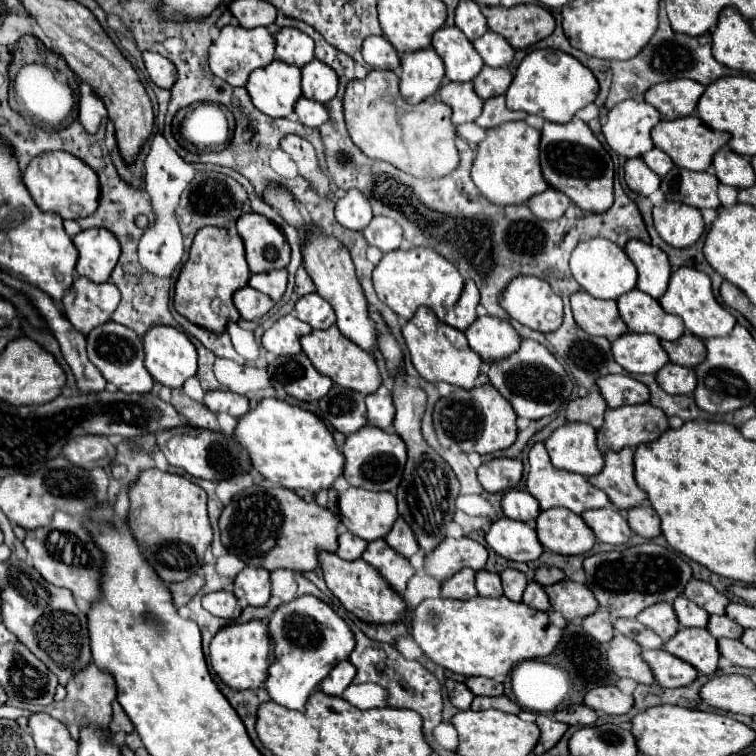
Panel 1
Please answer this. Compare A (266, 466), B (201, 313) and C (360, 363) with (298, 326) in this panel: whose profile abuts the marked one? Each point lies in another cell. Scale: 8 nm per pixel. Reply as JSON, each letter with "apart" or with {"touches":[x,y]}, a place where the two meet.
{"A":"apart","B":"apart","C":{"touches":[303,337]}}

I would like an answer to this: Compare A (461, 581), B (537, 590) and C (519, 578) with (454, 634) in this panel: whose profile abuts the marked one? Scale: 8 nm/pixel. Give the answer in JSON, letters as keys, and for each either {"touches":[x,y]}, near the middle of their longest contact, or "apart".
{"A":{"touches":[458,598]},"B":{"touches":[532,608]},"C":{"touches":[512,600]}}

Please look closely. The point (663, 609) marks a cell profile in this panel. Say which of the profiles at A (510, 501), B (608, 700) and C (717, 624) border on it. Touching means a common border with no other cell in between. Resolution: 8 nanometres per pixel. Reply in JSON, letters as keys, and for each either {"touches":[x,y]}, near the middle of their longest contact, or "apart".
{"A":"apart","B":"apart","C":"apart"}

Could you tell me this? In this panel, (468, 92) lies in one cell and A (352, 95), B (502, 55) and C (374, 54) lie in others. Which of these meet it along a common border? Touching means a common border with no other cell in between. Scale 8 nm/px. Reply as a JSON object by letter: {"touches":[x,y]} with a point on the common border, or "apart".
{"A":{"touches":[449,106]},"B":"apart","C":"apart"}

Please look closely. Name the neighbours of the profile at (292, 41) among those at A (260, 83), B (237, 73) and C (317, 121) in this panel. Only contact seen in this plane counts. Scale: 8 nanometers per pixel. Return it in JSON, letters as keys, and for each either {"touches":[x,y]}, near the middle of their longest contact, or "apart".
{"A":{"touches":[287,63]},"B":{"touches":[275,44]},"C":"apart"}

